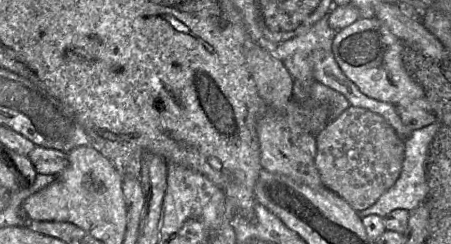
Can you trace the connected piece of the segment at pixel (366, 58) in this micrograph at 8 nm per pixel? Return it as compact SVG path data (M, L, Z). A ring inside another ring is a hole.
M377 18L358 19L336 32L332 51L342 72L366 96L398 105L424 98L424 89L407 72L403 63L405 44Z

